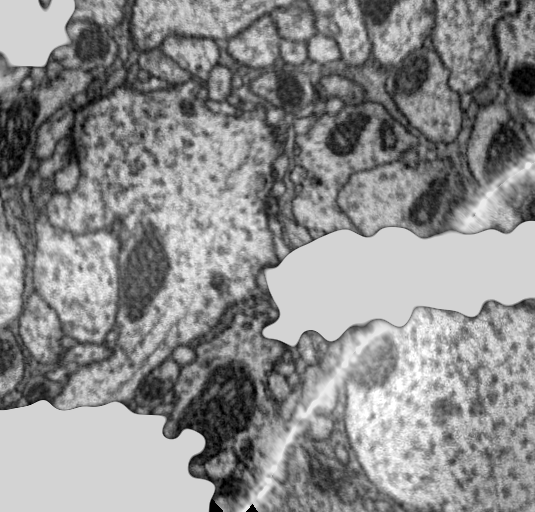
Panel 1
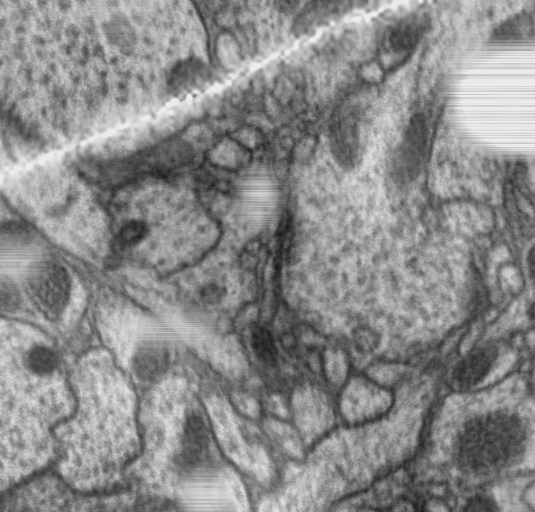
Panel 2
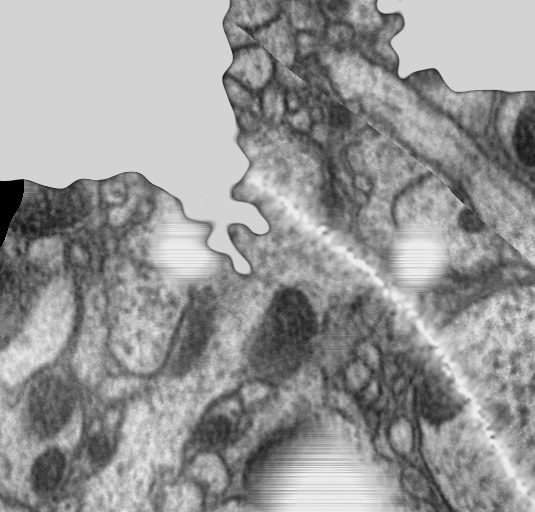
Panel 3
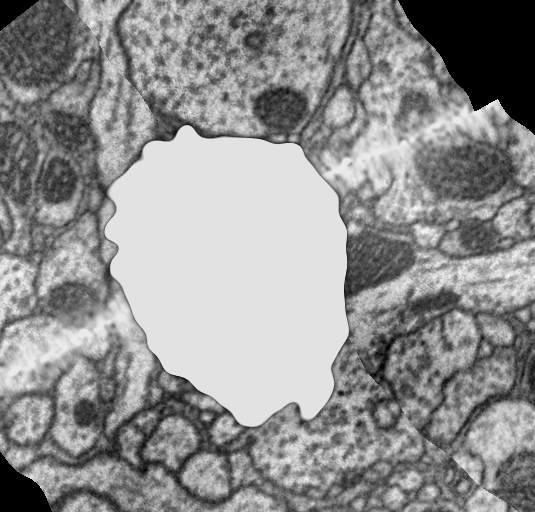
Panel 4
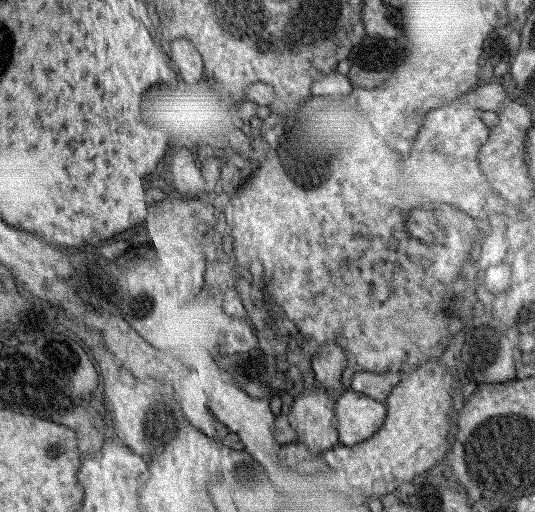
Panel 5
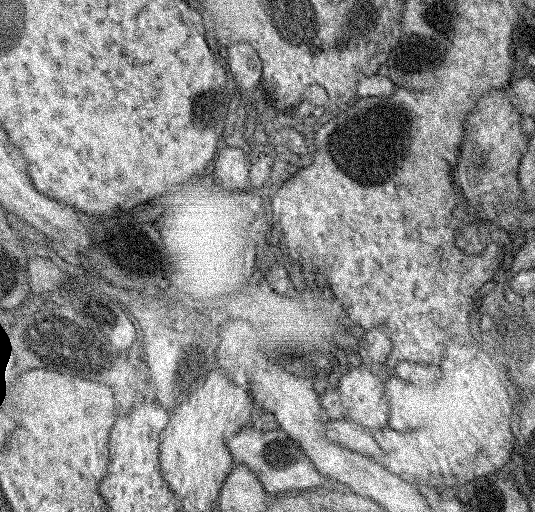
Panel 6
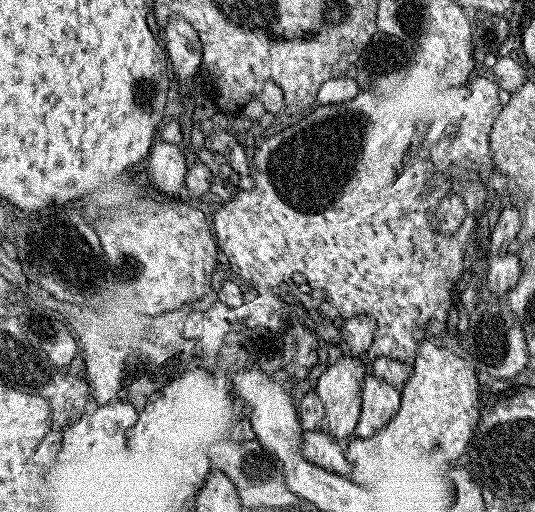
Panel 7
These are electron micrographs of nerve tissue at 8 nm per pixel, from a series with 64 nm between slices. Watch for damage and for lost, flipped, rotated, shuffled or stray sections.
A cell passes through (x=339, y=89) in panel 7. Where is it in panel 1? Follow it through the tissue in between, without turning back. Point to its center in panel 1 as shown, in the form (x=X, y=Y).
(x=183, y=354)

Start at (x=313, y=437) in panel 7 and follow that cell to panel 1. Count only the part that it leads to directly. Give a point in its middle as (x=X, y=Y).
(x=291, y=23)

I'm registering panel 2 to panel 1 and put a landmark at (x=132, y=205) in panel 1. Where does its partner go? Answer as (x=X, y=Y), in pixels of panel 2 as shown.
(x=413, y=228)

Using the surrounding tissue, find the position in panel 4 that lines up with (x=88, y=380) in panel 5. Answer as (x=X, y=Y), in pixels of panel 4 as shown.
(x=61, y=215)

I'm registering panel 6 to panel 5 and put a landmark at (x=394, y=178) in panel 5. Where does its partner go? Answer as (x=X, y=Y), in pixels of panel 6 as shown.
(x=446, y=191)

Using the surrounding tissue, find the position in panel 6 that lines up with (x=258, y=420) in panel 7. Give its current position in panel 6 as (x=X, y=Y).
(x=282, y=411)

